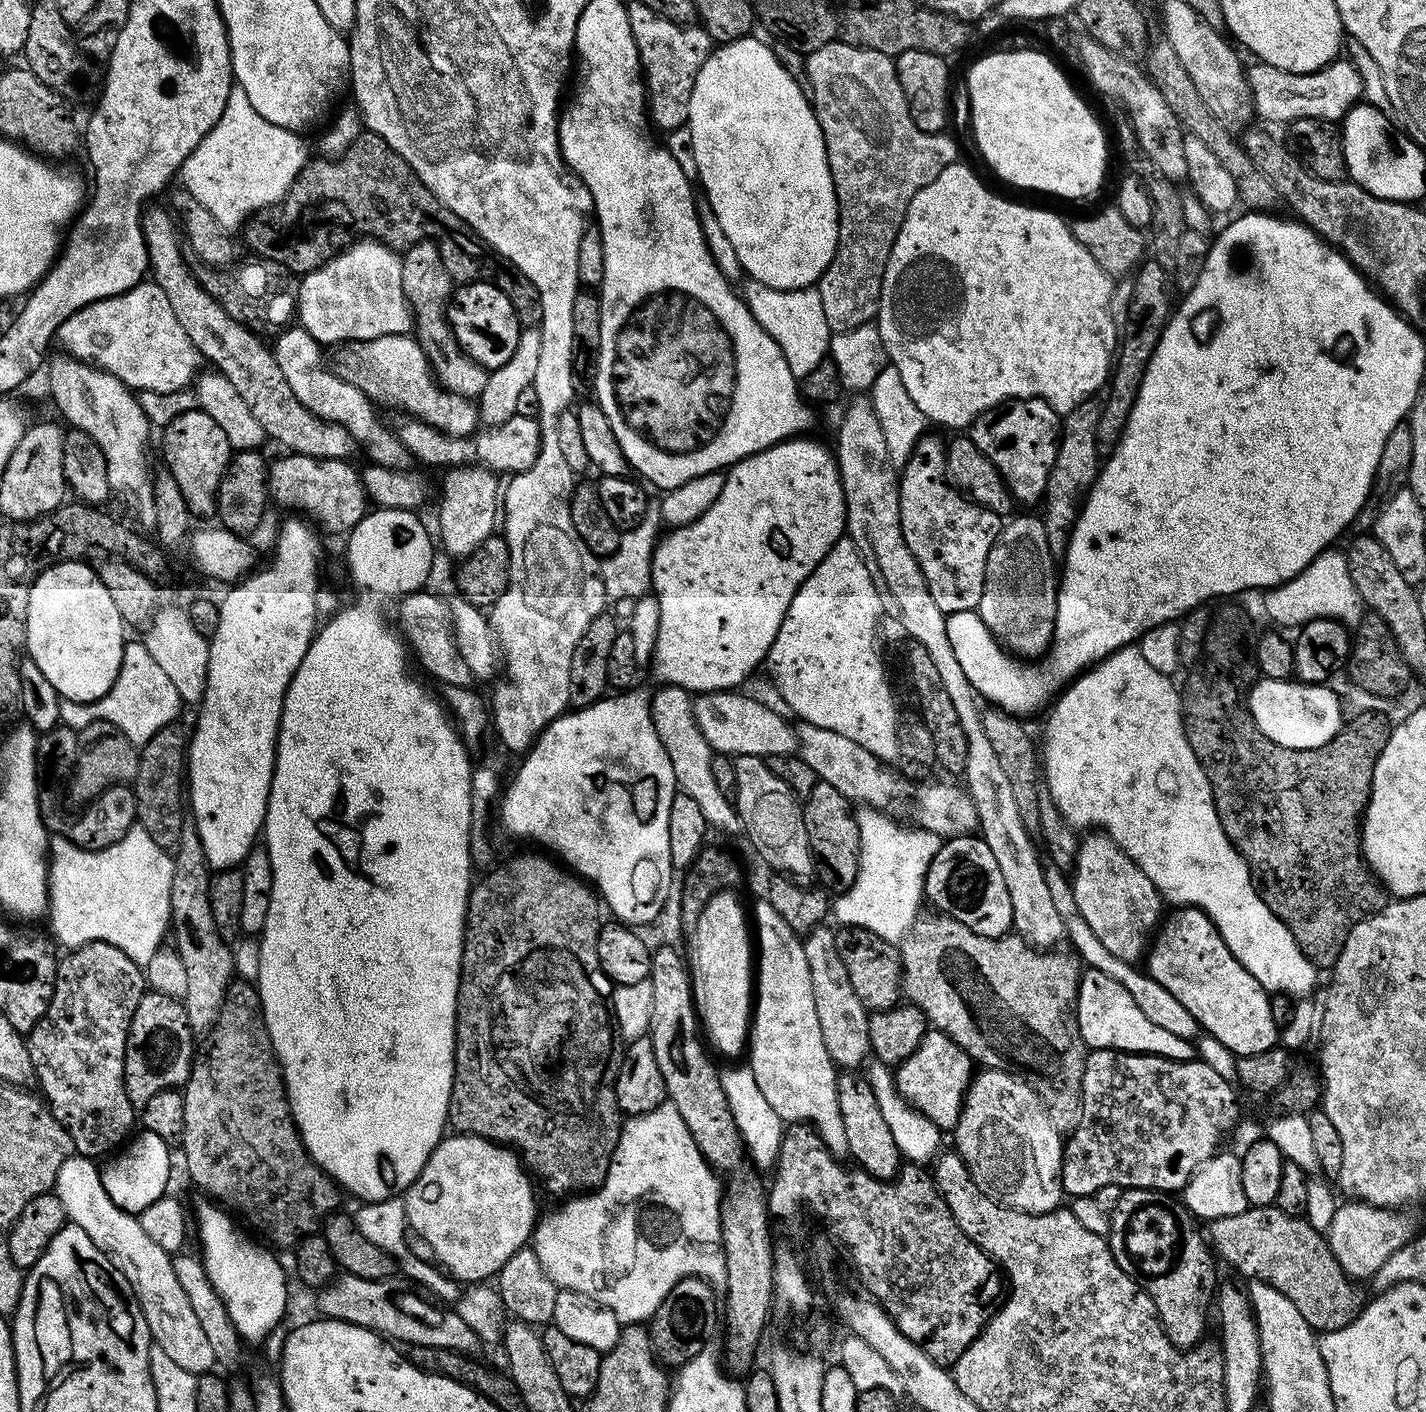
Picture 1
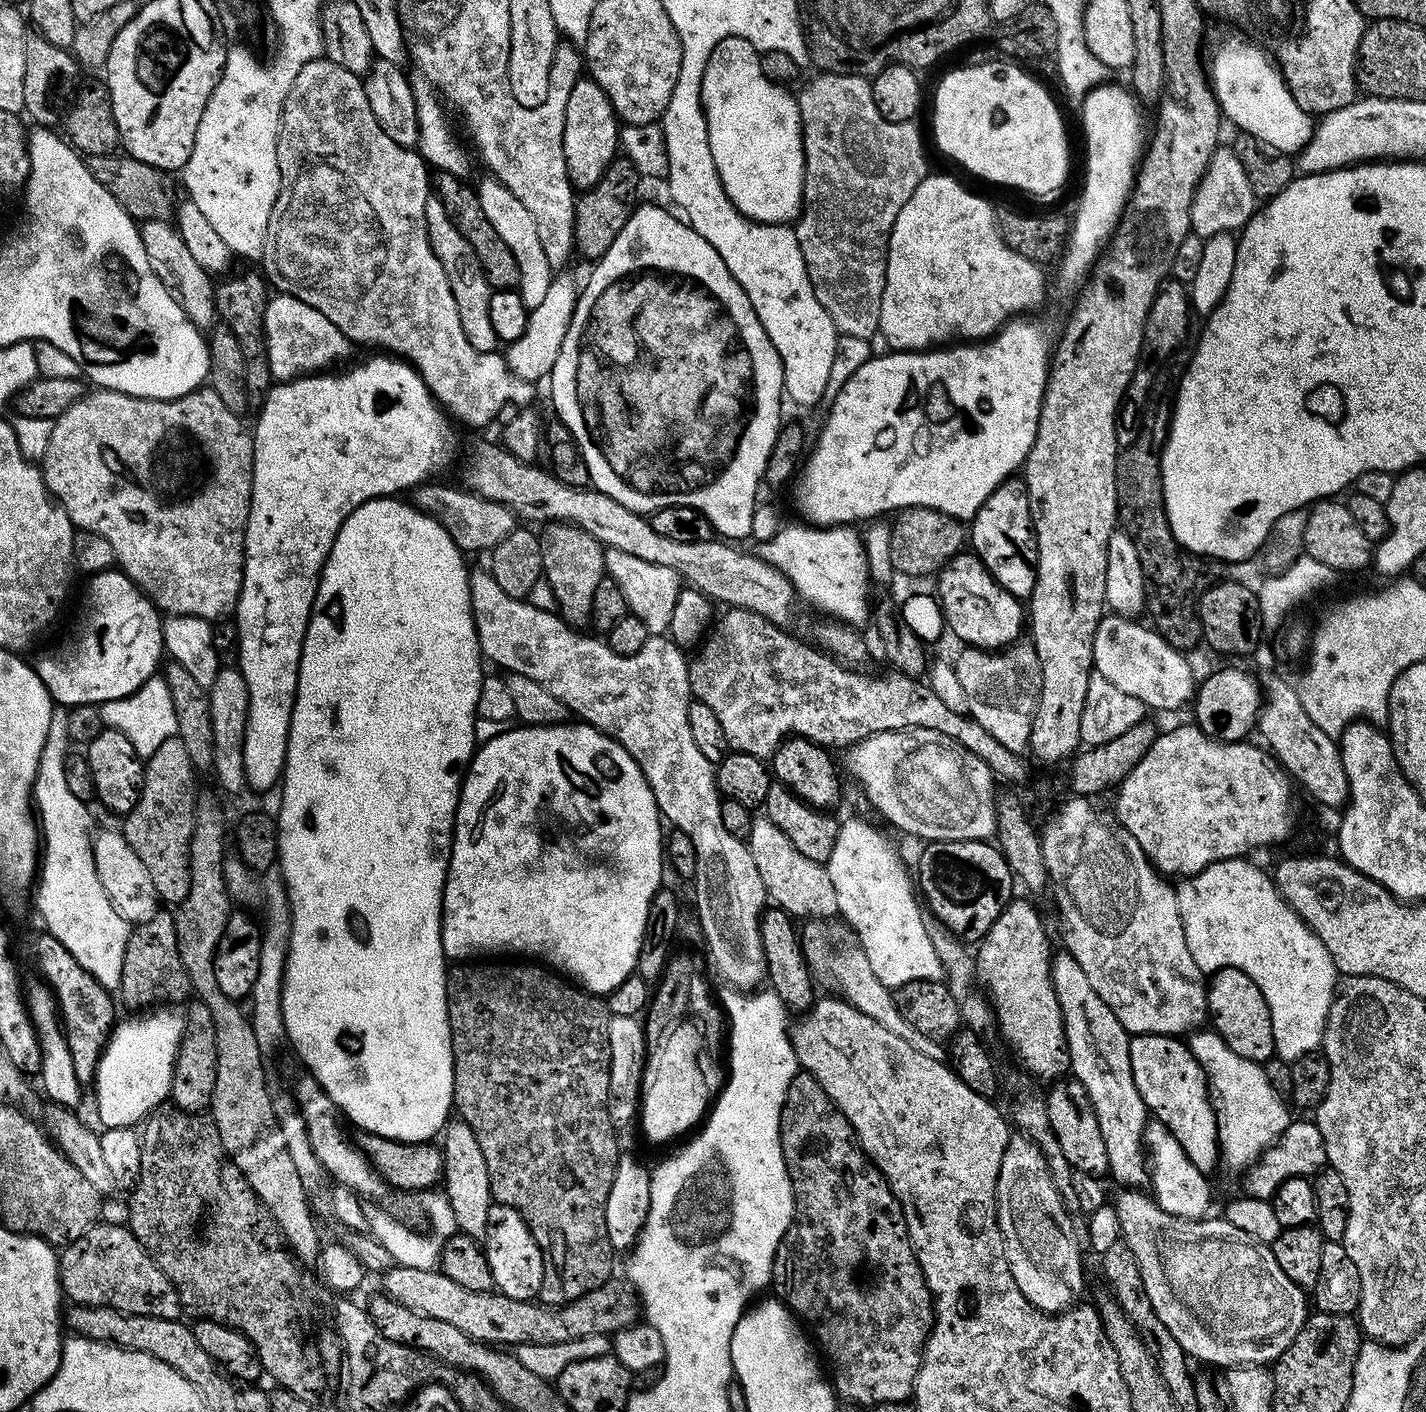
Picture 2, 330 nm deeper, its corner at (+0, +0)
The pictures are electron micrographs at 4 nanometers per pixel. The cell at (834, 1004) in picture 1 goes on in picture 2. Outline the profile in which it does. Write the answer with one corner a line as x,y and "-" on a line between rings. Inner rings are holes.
766,818
753,819
746,843
754,858
754,866
758,866
758,875
768,892
768,900
775,907
785,908
793,918
804,916
808,920
831,921
839,913
838,894
834,894
834,882
830,882
827,867
806,858
794,842
774,826
774,822

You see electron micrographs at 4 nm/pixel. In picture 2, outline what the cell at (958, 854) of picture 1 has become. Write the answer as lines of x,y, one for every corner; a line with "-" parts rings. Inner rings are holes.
934,840
921,848
918,892
927,911
932,911
951,935
979,941
1014,896
1014,877
1004,853
986,840

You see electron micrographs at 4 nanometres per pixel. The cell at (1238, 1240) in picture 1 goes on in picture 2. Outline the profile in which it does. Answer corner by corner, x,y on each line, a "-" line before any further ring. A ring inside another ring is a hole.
1073,1076
1057,1079
1045,1095
1047,1114
1050,1117
1051,1129
1054,1130
1062,1154
1070,1162
1073,1171
1082,1172
1102,1178
1108,1171
1109,1158
1106,1153
1106,1142
1102,1139
1097,1115
1093,1104
1086,1094
1085,1087
-
1104,1175
1104,1176
1103,1176

